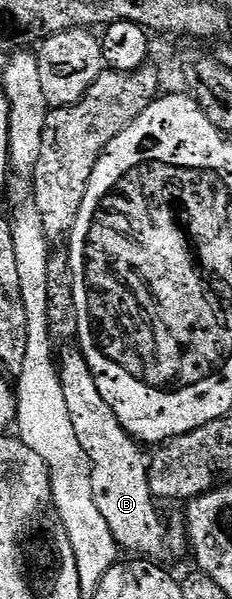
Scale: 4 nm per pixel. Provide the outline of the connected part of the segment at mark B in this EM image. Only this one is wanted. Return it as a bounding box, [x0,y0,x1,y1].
[58,348,168,559]

